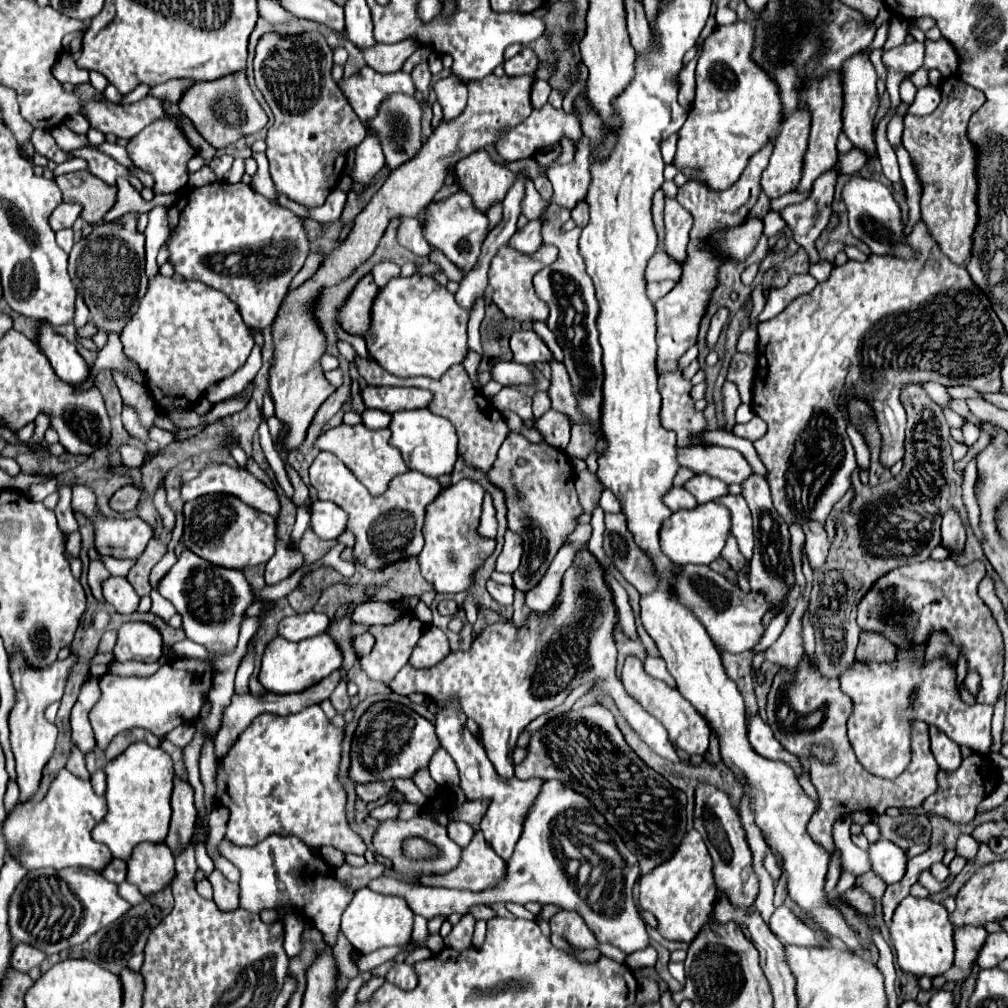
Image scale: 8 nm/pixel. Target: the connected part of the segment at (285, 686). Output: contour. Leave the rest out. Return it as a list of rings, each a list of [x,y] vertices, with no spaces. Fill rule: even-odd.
[[[319,634],[301,642],[289,642],[281,636],[271,640],[265,648],[259,682],[265,690],[277,692],[277,694],[289,694],[289,692],[301,692],[309,688],[311,684],[317,684],[325,676],[329,676],[333,670],[341,666],[341,650],[329,638],[329,634]]]

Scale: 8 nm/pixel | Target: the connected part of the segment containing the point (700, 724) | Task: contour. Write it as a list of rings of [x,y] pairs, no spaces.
[[[627,656],[625,666],[621,670],[621,682],[623,682],[627,694],[633,700],[637,700],[651,716],[655,716],[665,726],[665,730],[669,732],[669,740],[675,748],[685,750],[689,756],[693,756],[693,754],[703,756],[707,752],[707,748],[709,748],[709,726],[699,716],[699,712],[679,694],[677,688],[669,688],[665,682],[651,678],[645,672],[645,668],[643,668],[643,664],[637,656]]]

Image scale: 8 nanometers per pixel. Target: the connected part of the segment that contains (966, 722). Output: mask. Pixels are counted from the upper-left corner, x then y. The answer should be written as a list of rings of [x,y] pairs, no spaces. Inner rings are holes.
[[[903,656],[901,660],[895,660],[893,664],[859,664],[855,662],[845,674],[841,674],[841,690],[853,700],[853,712],[847,722],[849,728],[849,740],[855,750],[857,760],[875,776],[881,778],[895,778],[899,776],[905,766],[909,764],[911,758],[911,748],[909,748],[909,724],[913,720],[923,720],[927,724],[937,726],[941,732],[945,732],[951,740],[955,740],[959,746],[969,746],[979,754],[989,754],[991,752],[991,720],[993,706],[989,704],[977,704],[977,706],[967,706],[957,690],[955,690],[955,668],[945,664],[945,660],[935,660],[933,664],[923,664],[913,660],[911,656]],[[917,692],[917,698],[911,700],[911,694]]]

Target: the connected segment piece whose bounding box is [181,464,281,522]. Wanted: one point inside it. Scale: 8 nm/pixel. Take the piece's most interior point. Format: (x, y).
(215, 478)

